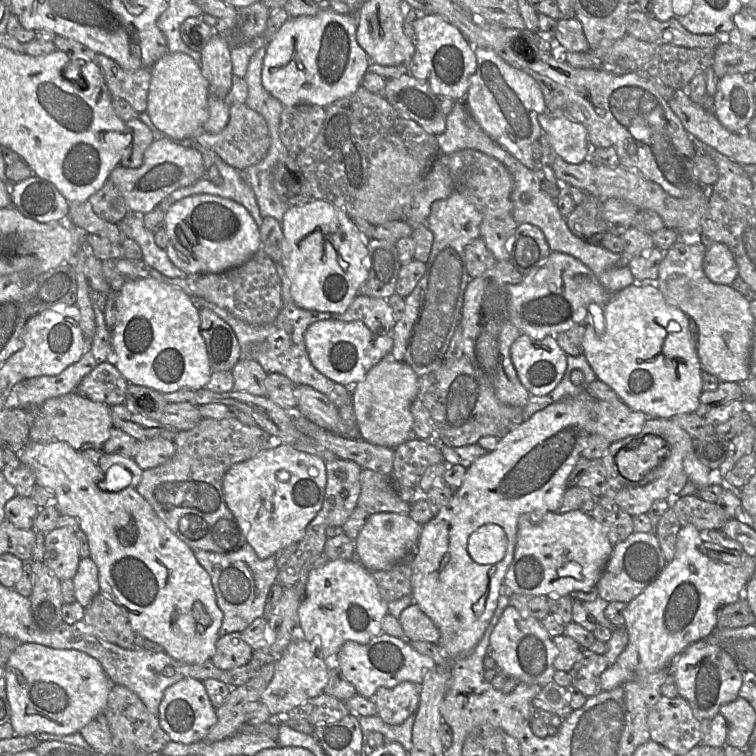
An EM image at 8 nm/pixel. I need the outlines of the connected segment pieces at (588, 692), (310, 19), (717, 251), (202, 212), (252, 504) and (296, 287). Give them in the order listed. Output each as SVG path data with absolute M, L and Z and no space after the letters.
M582 649L579 658L568 672L571 685L579 689L586 697L599 694L602 691L600 676L608 666L604 654Z
M326 4L319 5L316 15L289 18L265 45L262 85L284 107L301 104L326 107L348 96L361 86L370 64L356 39L355 14L339 14Z
M713 243L706 249L702 268L714 283L731 286L738 276L738 265L731 250L724 243Z
M198 194L173 203L165 213L166 252L187 276L219 273L245 263L261 248L260 228L241 204L220 196Z
M281 443L261 451L249 460L232 465L223 477L222 487L228 508L244 529L246 543L254 549L259 559L264 560L304 537L308 524L323 505L326 483L323 459Z
M315 200L303 205L289 207L285 212L283 219L281 221L281 228L283 231L283 257L282 266L286 276L290 280L290 294L295 302L296 306L319 312L330 312L330 313L343 313L346 311L348 306L351 304L353 299L359 294L360 285L367 279L368 269L367 269L367 240L370 239L366 237L355 225L353 219L343 210L334 206L331 203L322 200Z

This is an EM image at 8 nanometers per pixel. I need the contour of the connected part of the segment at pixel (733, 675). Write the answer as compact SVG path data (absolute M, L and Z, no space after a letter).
M705 639L690 644L669 668L676 680L678 695L689 703L699 721L713 718L722 705L738 698L742 675L735 662L720 647Z

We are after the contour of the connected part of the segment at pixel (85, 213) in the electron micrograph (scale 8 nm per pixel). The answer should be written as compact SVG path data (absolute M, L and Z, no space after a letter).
M89 201L69 204L68 215L71 222L84 233L98 235L114 244L120 244L124 237L117 224L102 219L94 212Z

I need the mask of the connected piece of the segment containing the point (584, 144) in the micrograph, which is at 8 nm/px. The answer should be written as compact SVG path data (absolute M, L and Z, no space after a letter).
M549 112L539 114L538 121L542 132L563 160L580 164L589 158L592 148L583 124L564 116L553 116Z

